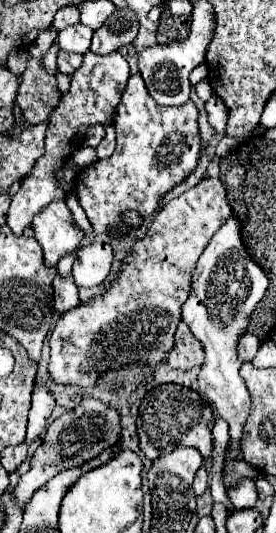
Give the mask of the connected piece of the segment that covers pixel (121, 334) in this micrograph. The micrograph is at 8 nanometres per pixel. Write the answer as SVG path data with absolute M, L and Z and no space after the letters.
M203 179L177 199L171 199L153 219L147 235L133 245L127 269L113 287L87 305L61 315L49 335L49 373L55 383L91 387L101 371L115 363L161 363L173 347L173 335L181 321L181 305L189 297L191 277L199 255L215 231L231 217L225 187L219 179Z

